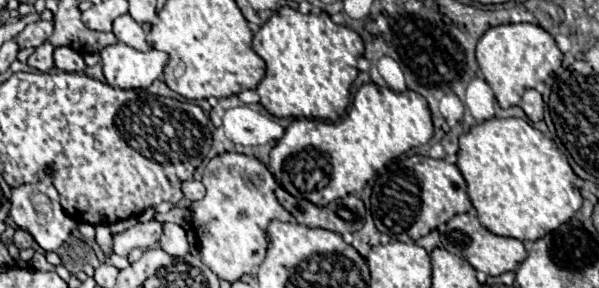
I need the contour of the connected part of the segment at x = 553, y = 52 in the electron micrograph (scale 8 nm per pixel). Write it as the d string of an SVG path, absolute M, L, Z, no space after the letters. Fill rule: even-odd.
M502 24L490 28L476 46L476 60L484 80L490 84L502 108L516 106L530 78L550 76L562 64L562 52L554 38L536 24Z

